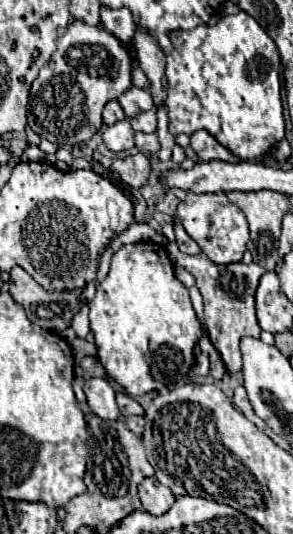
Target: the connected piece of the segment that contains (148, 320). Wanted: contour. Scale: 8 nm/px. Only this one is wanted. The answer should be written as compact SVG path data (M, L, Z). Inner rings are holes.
M152 242L128 244L114 252L110 272L100 282L94 302L90 304L90 330L98 348L96 358L104 366L106 374L116 380L132 398L150 392L152 380L164 386L186 380L194 364L194 346L204 334L196 320L186 286L174 276L174 264L170 262L166 248Z

